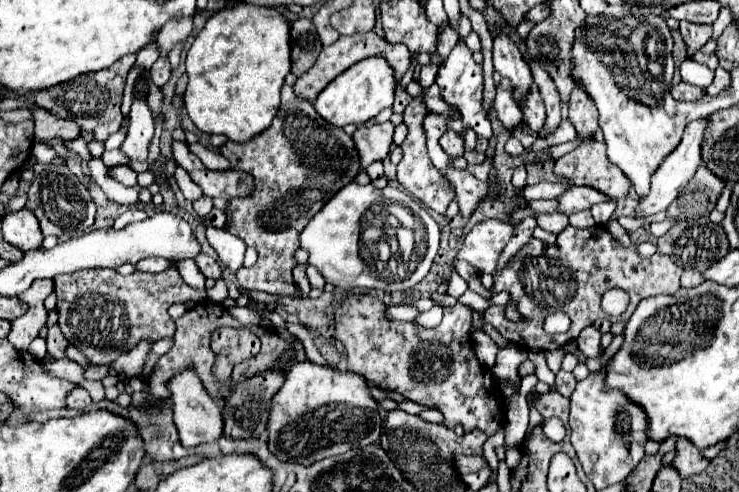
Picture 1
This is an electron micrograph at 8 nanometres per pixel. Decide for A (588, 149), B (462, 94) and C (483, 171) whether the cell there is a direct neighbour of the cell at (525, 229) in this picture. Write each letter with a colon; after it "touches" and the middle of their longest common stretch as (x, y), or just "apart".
A: apart
B: apart
C: apart

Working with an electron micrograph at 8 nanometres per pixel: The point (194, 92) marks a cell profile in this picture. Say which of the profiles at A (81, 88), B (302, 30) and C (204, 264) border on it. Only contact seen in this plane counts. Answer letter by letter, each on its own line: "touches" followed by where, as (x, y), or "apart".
A: apart
B: touches (291, 46)
C: apart

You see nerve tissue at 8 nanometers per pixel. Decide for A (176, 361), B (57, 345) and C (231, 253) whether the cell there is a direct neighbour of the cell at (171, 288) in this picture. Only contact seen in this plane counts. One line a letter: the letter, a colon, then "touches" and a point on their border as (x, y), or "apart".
A: touches (174, 328)
B: touches (62, 333)
C: apart

